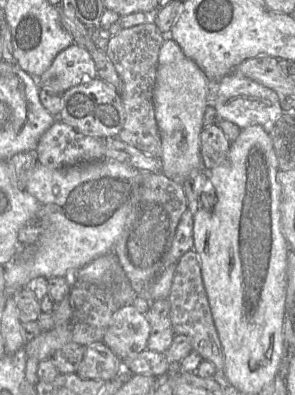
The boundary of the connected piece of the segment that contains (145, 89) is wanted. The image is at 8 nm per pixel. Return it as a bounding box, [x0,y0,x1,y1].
[105,16,165,158]

